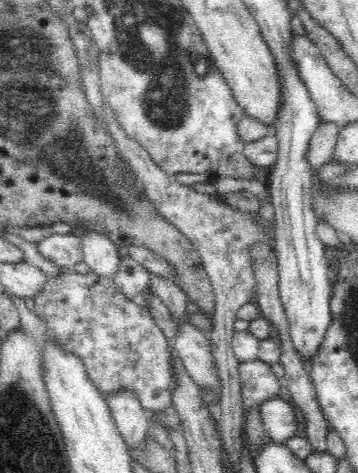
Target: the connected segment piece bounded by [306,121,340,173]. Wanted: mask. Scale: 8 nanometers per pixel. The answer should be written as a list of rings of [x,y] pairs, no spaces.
[[[324,121],[318,125],[318,128],[312,135],[311,141],[308,143],[306,157],[314,172],[318,173],[320,166],[326,160],[332,158],[339,128],[340,126],[333,122]]]

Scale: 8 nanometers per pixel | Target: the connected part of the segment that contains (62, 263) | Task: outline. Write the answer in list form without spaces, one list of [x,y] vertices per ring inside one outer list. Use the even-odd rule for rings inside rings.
[[[78,232],[52,234],[37,243],[40,254],[61,269],[72,270],[83,261],[82,243]]]

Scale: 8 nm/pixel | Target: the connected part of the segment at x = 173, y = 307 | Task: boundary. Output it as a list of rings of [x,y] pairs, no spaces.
[[[152,275],[149,280],[149,290],[169,309],[171,316],[176,320],[189,321],[187,297],[180,287],[168,278]]]

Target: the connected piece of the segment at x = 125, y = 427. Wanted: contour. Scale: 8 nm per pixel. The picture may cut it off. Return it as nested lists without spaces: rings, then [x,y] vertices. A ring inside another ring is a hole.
[[[133,390],[110,392],[105,398],[112,419],[129,448],[140,450],[145,446],[145,438],[150,422],[144,415],[145,408]]]

